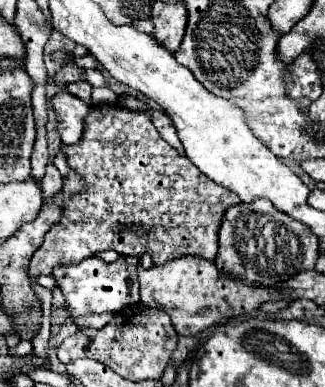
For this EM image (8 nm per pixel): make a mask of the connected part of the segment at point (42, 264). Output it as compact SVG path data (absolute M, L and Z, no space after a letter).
M94 105L84 125L86 127L80 141L74 145L60 145L60 151L66 155L68 167L84 179L86 191L76 193L74 197L64 201L62 219L54 223L54 227L50 227L50 231L44 235L44 243L32 255L28 265L32 287L36 295L44 301L44 325L32 343L36 355L44 355L48 349L50 303L52 303L52 293L34 283L38 275L42 273L50 275L52 269L60 263L66 265L80 263L82 259L106 249L112 249L120 255L148 253L152 255L154 265L164 265L166 261L182 255L198 255L202 259L212 261L218 251L218 227L222 223L224 211L226 207L240 203L238 195L210 181L204 173L200 173L196 165L192 165L186 157L180 157L176 149L172 149L160 137L148 115L142 115L138 111L128 111L120 105Z

